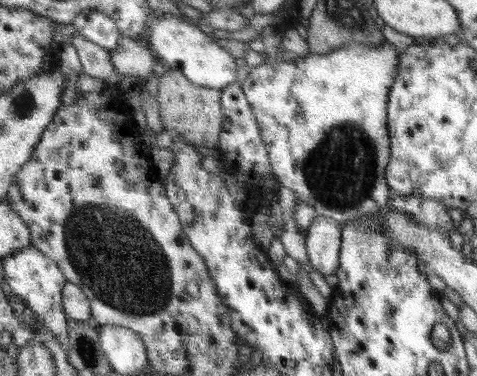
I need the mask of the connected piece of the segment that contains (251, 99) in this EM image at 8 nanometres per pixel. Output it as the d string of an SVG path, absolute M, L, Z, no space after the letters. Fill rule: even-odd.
M387 40L382 44L384 45L375 48L364 44L350 44L327 54L312 53L289 62L280 58L274 62L265 62L260 66L251 68L243 86L245 99L259 125L261 138L263 138L263 144L269 153L278 186L291 188L297 193L298 202L309 204L317 212L317 215L336 220L339 224L349 219L359 219L365 215L379 213L379 210L387 207L393 192L387 184L385 176L388 162L391 160L391 136L388 134L388 97L389 90L393 87L395 77L397 77L397 65L400 64L398 56L400 54L397 52L397 47Z

